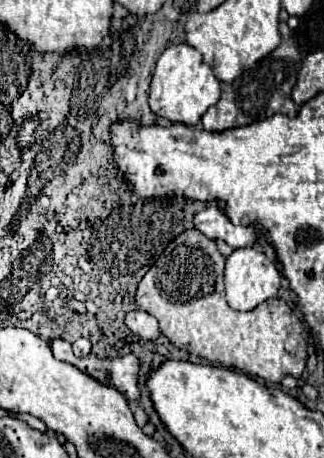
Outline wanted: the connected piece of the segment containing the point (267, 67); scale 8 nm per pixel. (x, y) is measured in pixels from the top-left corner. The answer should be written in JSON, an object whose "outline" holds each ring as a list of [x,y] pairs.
{"outline":[[[280,23],[280,37],[282,37],[282,43],[270,55],[258,61],[252,69],[244,71],[236,81],[222,83],[220,101],[212,105],[202,117],[202,125],[206,131],[224,131],[230,127],[248,125],[248,123],[272,117],[276,113],[284,113],[288,117],[296,115],[296,105],[290,97],[290,91],[296,83],[302,57],[292,39],[292,31],[288,29],[286,23]]]}

